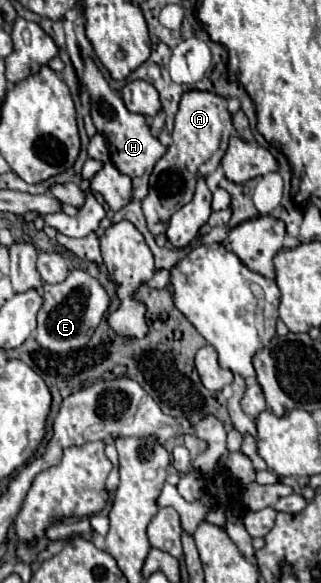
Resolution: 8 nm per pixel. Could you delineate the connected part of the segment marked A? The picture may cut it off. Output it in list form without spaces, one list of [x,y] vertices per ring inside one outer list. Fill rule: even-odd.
[[[188,90],[182,94],[172,130],[174,144],[156,162],[150,176],[150,192],[142,200],[142,210],[152,236],[162,234],[168,228],[168,218],[180,206],[192,200],[198,176],[208,176],[212,170],[216,170],[228,148],[232,128],[232,114],[228,112],[228,100],[224,96],[212,94],[208,90]]]

